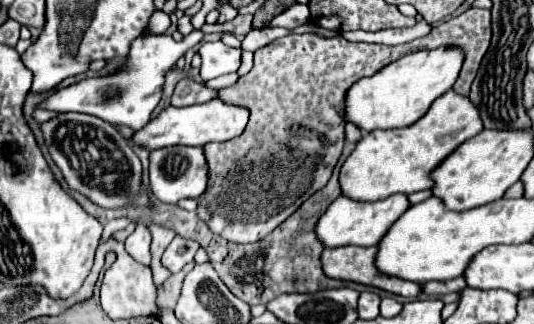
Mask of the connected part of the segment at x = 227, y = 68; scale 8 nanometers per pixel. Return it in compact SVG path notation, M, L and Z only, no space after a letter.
M205 42L199 54L203 58L201 78L205 82L223 74L237 72L241 66L241 50L229 48L223 42Z

